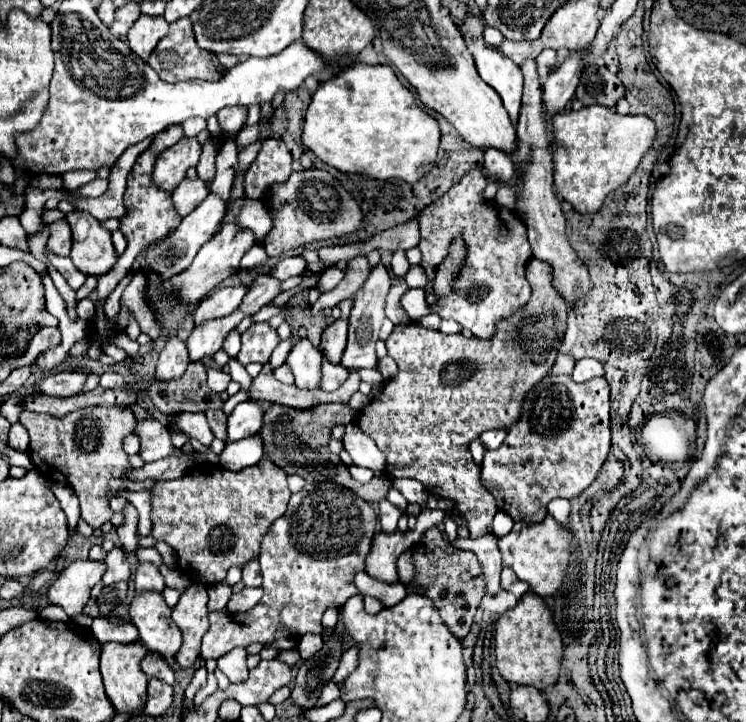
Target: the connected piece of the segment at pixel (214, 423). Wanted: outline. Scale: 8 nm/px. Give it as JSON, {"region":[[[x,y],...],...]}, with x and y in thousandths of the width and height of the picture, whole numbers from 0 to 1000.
{"region":[[[275,569],[275,578],[283,589],[286,602],[304,614],[304,575],[299,569]]]}

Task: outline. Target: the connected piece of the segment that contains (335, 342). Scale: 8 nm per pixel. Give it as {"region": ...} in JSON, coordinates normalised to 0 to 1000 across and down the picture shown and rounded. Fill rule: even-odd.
{"region":[[[452,442],[436,453],[430,464],[430,486],[444,503],[457,503],[465,478],[465,442]]]}

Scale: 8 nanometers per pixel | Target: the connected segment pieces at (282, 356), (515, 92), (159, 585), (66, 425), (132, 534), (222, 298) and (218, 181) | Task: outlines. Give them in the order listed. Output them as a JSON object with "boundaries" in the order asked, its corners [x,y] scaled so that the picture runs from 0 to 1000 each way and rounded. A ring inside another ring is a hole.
{"boundaries":[[[[385,467],[385,470],[379,470],[379,472],[369,481],[369,486],[366,486],[366,492],[363,492],[363,508],[366,508],[366,511],[374,508],[374,506],[385,497],[385,492],[387,492],[387,486],[390,486],[393,478],[395,478],[393,467]]],[[[626,15],[623,26],[618,32],[613,32],[613,37],[615,37],[615,43],[618,43],[621,54],[623,54],[623,62],[626,62],[629,73],[637,82],[637,93],[639,93],[642,107],[672,132],[674,145],[677,145],[682,162],[688,165],[688,170],[693,170],[693,159],[696,159],[696,148],[698,148],[698,132],[701,132],[701,101],[698,101],[696,90],[690,90],[685,82],[680,82],[669,68],[655,65],[650,60],[647,40],[653,37],[653,32],[650,32],[650,24],[647,21],[639,21],[634,15]]],[[[184,780],[181,785],[181,819],[184,821],[218,821],[221,816],[221,802],[213,794],[213,788],[208,783],[200,780]]],[[[168,561],[119,564],[95,569],[87,578],[68,578],[60,572],[28,572],[25,580],[39,597],[39,633],[44,644],[71,669],[95,675],[109,697],[109,719],[125,733],[133,733],[151,716],[146,702],[149,663],[173,663],[173,630],[165,622],[165,608],[181,594],[181,578]]],[[[173,697],[173,699],[165,705],[165,711],[168,711],[168,724],[157,733],[157,741],[160,741],[160,749],[162,749],[165,760],[168,760],[173,769],[178,769],[181,760],[186,758],[186,752],[184,752],[184,708],[181,708],[181,702]]],[[[296,398],[291,400],[283,411],[272,414],[269,422],[259,434],[261,450],[269,450],[280,442],[294,442],[310,436],[320,422],[328,409],[331,398]]],[[[304,195],[299,199],[288,219],[288,229],[290,244],[282,256],[282,263],[304,280],[308,276],[308,265],[319,231],[319,209],[315,195]]]]}

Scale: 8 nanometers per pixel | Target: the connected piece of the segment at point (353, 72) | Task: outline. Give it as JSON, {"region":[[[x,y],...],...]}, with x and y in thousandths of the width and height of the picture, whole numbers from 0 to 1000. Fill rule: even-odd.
{"region":[[[476,84],[454,96],[444,109],[428,115],[409,157],[403,195],[430,223],[460,240],[481,240],[503,248],[535,245],[556,253],[575,240],[583,226],[588,204],[588,170],[556,143],[554,129],[532,109],[521,90],[492,90]]]}

